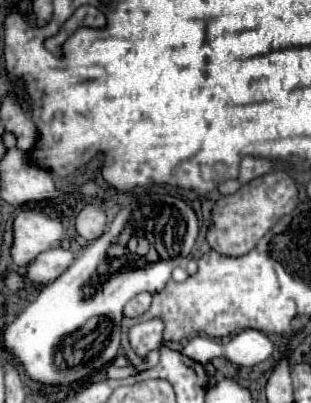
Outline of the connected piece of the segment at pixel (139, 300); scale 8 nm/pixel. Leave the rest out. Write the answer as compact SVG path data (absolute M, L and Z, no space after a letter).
M142 292L142 294L134 296L134 298L124 306L124 316L128 316L128 318L138 318L140 314L144 314L144 312L148 310L150 302L152 302L152 294L148 294L148 292Z

